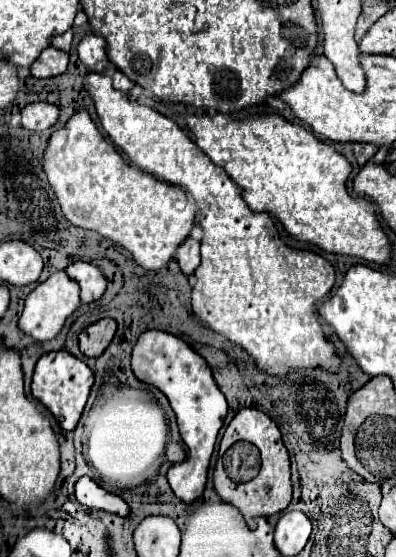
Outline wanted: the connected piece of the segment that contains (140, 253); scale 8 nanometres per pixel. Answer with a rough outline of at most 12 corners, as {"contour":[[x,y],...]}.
{"contour":[[84,108],[42,168],[66,220],[164,268],[196,204]]}

